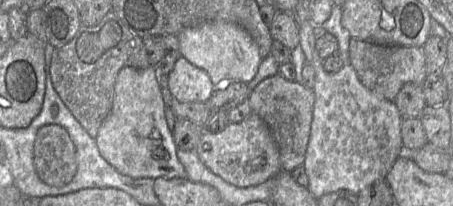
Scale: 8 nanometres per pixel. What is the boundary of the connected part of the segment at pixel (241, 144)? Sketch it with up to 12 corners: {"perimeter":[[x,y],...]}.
{"perimeter":[[254,113],[205,130],[196,152],[237,187],[282,171],[279,149]]}

